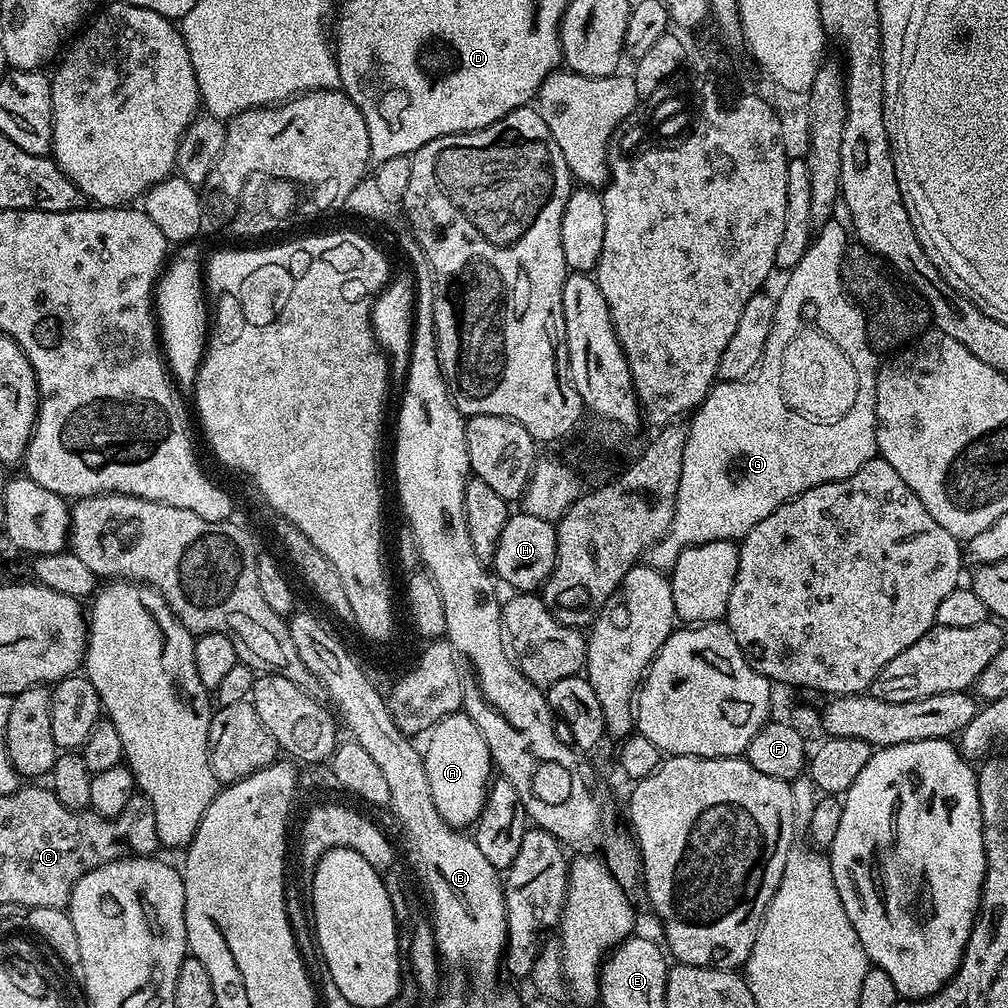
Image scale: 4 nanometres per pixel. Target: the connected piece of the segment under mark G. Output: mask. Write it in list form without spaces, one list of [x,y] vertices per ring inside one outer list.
[[[827,220],[825,224],[819,225],[818,235],[802,254],[802,258],[787,273],[788,281],[784,284],[780,296],[775,297],[776,313],[774,314],[774,326],[770,330],[770,338],[766,338],[766,350],[760,359],[760,365],[755,372],[746,380],[725,380],[713,384],[708,396],[700,404],[695,412],[691,413],[690,423],[688,424],[688,437],[686,446],[682,454],[682,478],[678,482],[678,494],[676,495],[676,509],[672,519],[672,527],[665,534],[663,540],[653,544],[646,553],[646,560],[653,568],[661,570],[671,570],[678,554],[682,554],[684,548],[689,548],[692,544],[705,544],[715,540],[731,540],[739,542],[744,539],[745,534],[754,530],[762,518],[774,514],[778,506],[782,506],[787,500],[793,500],[806,490],[810,490],[819,484],[834,482],[835,480],[845,480],[850,478],[857,470],[877,455],[876,447],[876,394],[870,394],[870,380],[862,382],[858,368],[854,366],[854,360],[848,356],[848,352],[832,338],[832,334],[822,326],[820,322],[820,312],[818,304],[814,302],[816,296],[836,296],[838,288],[836,284],[844,284],[844,279],[840,277],[840,270],[844,266],[844,253],[850,247],[849,229],[838,226],[836,220]]]

